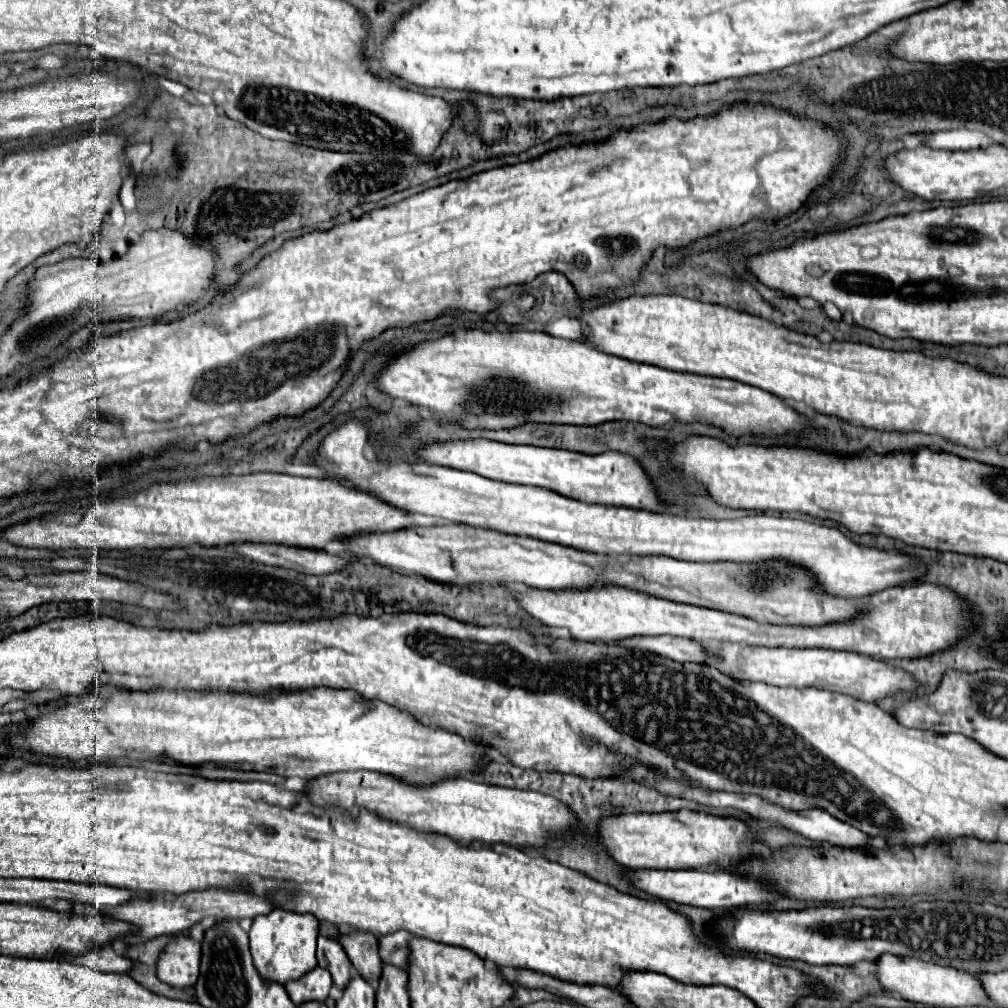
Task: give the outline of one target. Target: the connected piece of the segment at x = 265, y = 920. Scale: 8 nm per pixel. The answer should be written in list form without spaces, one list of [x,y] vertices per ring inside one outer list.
[[[274,908],[266,916],[256,916],[250,928],[250,952],[262,980],[286,984],[290,980],[300,980],[306,972],[316,968],[316,938],[318,920],[312,918],[312,914]]]

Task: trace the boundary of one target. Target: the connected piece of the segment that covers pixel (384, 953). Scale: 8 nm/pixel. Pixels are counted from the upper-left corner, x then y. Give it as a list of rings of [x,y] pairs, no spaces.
[[[394,932],[394,934],[378,938],[382,962],[402,968],[402,970],[408,970],[408,964],[410,964],[408,942],[410,942],[410,938],[412,938],[412,934],[408,934],[408,932]]]

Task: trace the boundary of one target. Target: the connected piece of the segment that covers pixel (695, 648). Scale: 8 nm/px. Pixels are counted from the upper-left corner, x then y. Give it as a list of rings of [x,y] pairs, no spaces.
[[[632,636],[616,642],[630,650],[646,650],[676,662],[698,662],[702,664],[706,654],[700,642],[692,642],[688,638],[674,638],[674,636]]]

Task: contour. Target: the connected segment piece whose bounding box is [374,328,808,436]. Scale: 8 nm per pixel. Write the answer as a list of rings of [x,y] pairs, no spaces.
[[[460,328],[452,334],[436,340],[424,340],[410,348],[404,348],[382,368],[374,378],[376,388],[392,398],[406,400],[412,406],[428,408],[438,422],[456,424],[466,430],[488,428],[508,430],[510,426],[522,426],[524,422],[536,424],[580,424],[596,426],[610,420],[632,420],[648,426],[664,426],[666,422],[698,422],[706,420],[714,426],[722,426],[734,436],[746,432],[752,434],[786,434],[790,430],[802,430],[808,426],[806,418],[788,408],[778,396],[740,384],[736,380],[698,376],[688,372],[674,372],[654,364],[640,364],[612,356],[592,348],[586,342],[564,340],[546,332],[484,332],[478,328]]]

